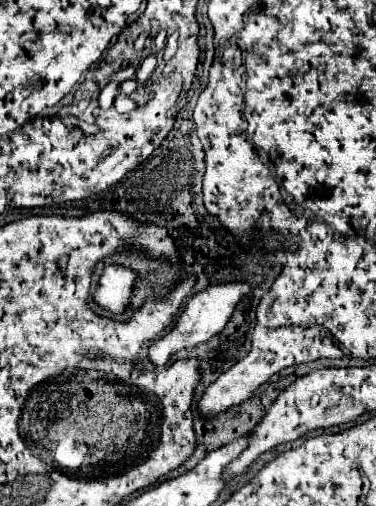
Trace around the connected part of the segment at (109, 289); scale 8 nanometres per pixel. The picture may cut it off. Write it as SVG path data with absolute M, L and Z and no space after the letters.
M105 267L93 299L111 313L121 313L129 303L133 279L135 273L125 267Z

